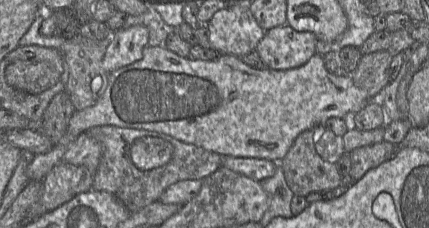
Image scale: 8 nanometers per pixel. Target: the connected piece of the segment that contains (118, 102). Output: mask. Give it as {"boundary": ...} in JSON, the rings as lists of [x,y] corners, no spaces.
{"boundary":[[[147,45],[140,60],[109,73],[107,87],[94,105],[74,111],[64,136],[49,152],[35,155],[27,168],[27,176],[30,181],[42,181],[62,161],[70,143],[90,128],[104,125],[163,133],[222,157],[262,158],[280,162],[299,134],[316,129],[329,118],[349,118],[369,101],[371,99],[367,93],[357,87],[349,75],[328,72],[320,54],[313,55],[297,68],[271,70],[251,68],[241,57],[233,55],[219,55],[213,60],[194,60],[180,57],[165,46]]]}

